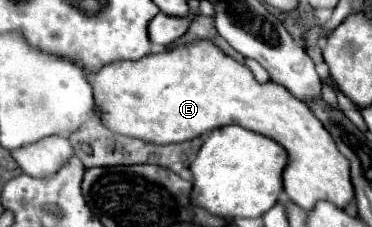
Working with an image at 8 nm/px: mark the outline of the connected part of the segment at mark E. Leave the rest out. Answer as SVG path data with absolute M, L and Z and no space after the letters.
M208 40L192 42L172 52L148 54L138 62L108 64L98 74L88 74L88 80L94 86L94 96L100 112L104 114L104 124L116 134L142 138L154 144L172 144L204 136L210 130L222 128L226 124L240 124L252 132L276 140L288 150L288 170L284 170L284 192L300 208L312 210L320 200L328 200L334 206L344 208L354 198L348 160L336 150L332 136L324 130L322 122L314 118L312 110L308 110L308 106L304 106L304 102L300 102L298 98L294 98L284 86L276 82L256 82L256 78L244 64L222 54L220 48L216 50L216 46Z

